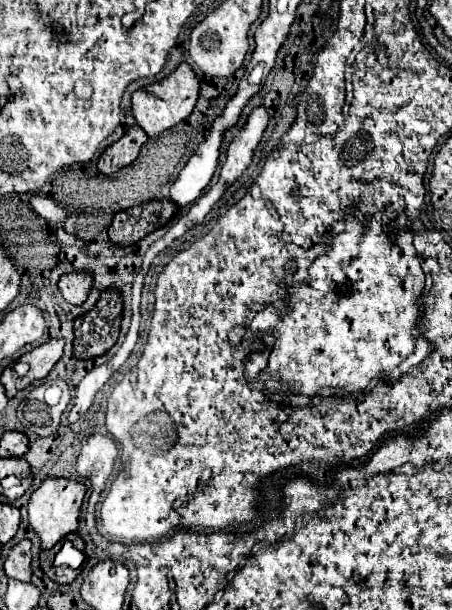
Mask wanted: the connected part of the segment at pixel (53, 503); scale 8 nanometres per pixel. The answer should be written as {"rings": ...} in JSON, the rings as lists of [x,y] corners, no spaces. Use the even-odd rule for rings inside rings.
{"rings":[[[46,478],[42,486],[32,494],[30,504],[28,504],[30,526],[40,536],[44,550],[50,550],[66,534],[78,530],[80,506],[84,502],[84,494],[86,494],[86,486],[82,482],[68,480],[68,478]]]}

